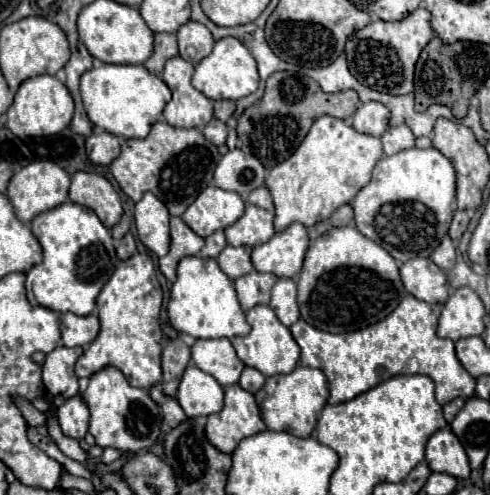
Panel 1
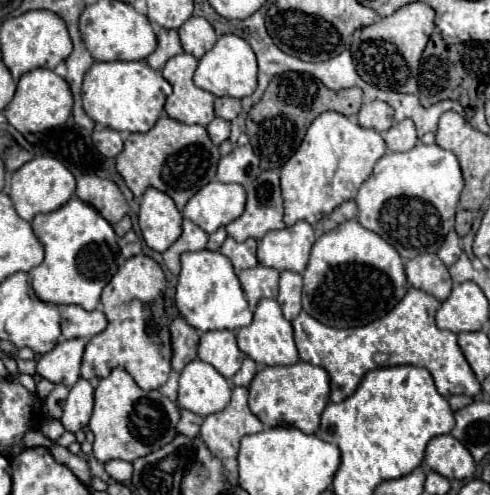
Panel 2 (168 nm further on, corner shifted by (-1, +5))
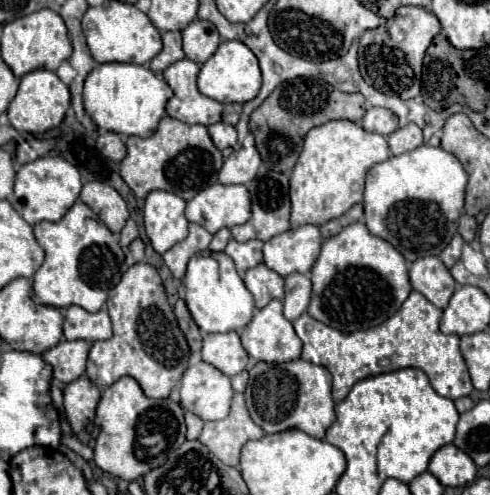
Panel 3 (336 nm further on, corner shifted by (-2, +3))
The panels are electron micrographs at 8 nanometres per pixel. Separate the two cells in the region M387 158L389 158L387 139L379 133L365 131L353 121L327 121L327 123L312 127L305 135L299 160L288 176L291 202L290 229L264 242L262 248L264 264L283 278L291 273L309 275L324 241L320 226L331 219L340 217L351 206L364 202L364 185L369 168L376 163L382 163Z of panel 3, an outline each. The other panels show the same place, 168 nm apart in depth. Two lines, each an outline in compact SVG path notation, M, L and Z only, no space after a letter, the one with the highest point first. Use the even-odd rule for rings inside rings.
M327 121L312 127L305 135L304 145L297 164L289 179L289 197L291 202L290 228L301 225L321 226L331 219L346 213L351 206L364 202L364 185L369 168L389 158L387 139L379 133L370 133L353 121Z
M306 224L290 228L264 242L263 262L283 278L291 273L309 275L323 241L320 226Z

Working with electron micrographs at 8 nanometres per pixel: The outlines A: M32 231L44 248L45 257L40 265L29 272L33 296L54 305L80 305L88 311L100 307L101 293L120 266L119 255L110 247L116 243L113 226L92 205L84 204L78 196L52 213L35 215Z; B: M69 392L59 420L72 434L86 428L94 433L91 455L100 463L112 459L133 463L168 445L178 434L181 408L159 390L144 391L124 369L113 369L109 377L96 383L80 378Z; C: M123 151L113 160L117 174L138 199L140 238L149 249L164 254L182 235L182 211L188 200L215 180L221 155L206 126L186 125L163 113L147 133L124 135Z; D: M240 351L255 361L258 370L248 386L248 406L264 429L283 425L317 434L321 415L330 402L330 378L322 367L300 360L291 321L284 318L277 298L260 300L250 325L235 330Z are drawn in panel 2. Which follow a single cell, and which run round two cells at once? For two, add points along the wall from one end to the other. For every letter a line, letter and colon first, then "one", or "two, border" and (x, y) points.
A: one
B: two, border (95, 383), (93, 406), (89, 416), (88, 427)
C: two, border (139, 200), (140, 196), (149, 187), (157, 188), (165, 192), (181, 211)
D: two, border (299, 360), (292, 364), (261, 365), (258, 367)

